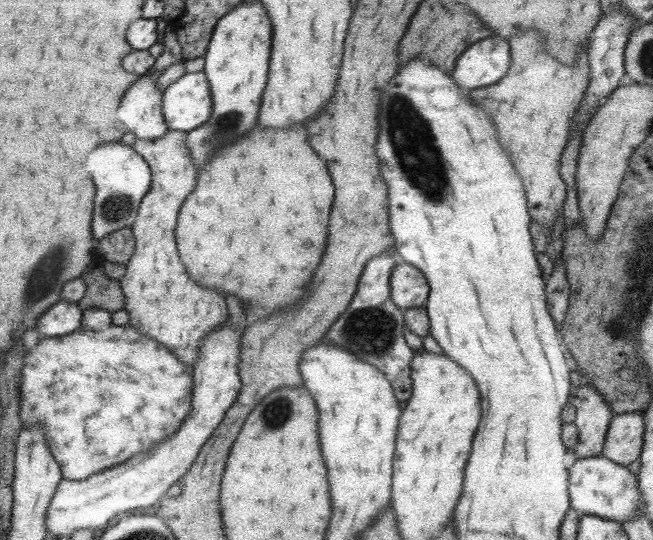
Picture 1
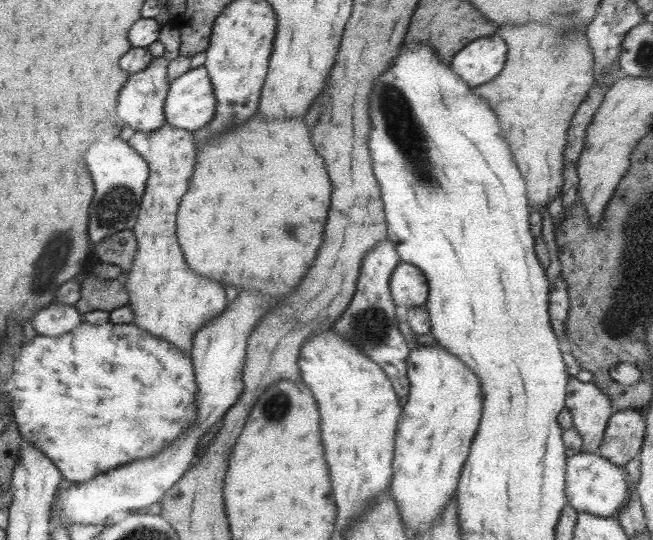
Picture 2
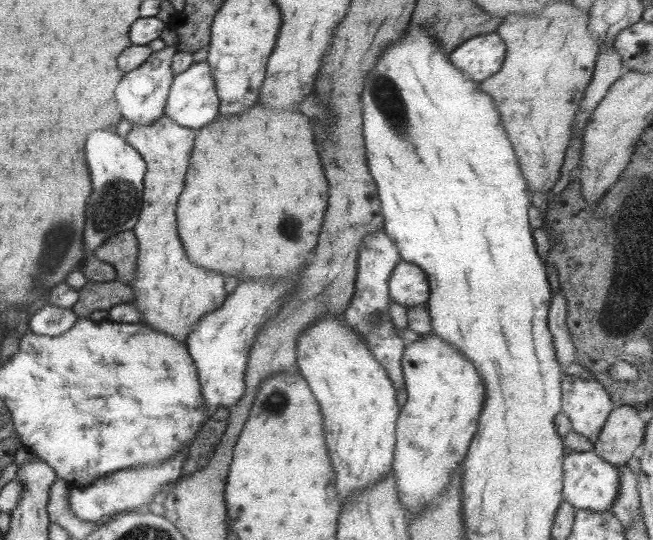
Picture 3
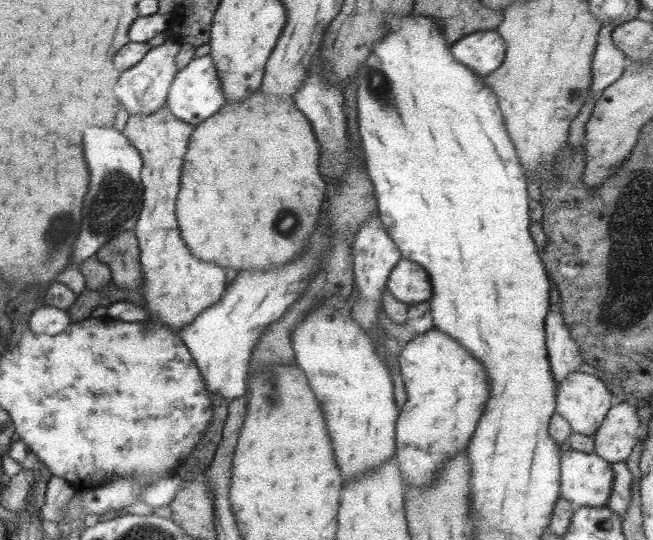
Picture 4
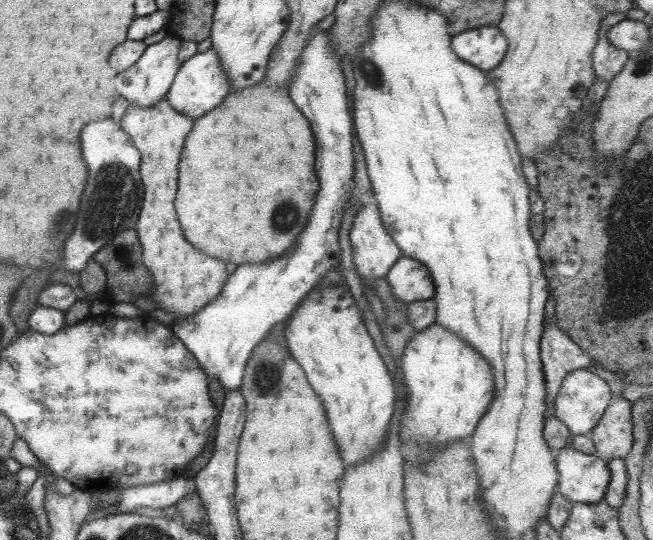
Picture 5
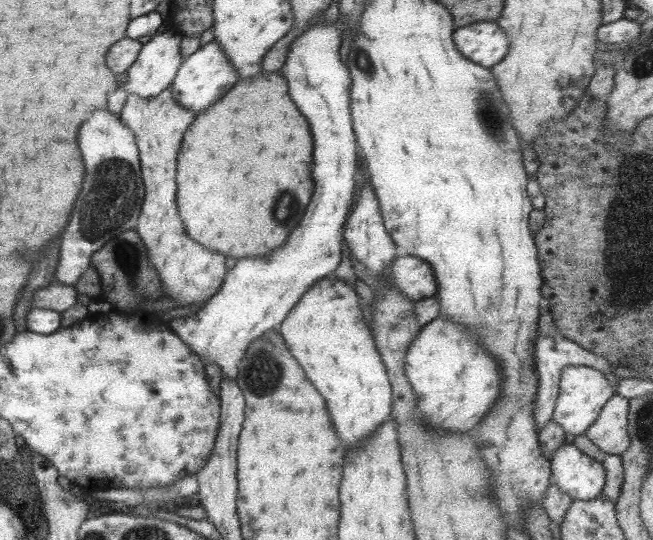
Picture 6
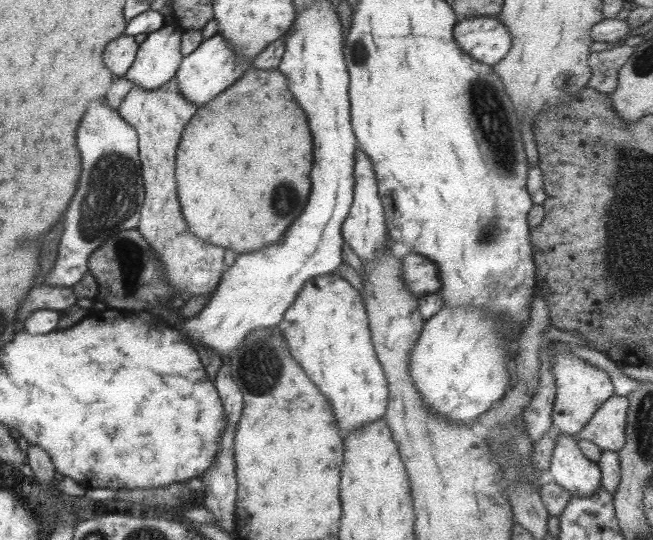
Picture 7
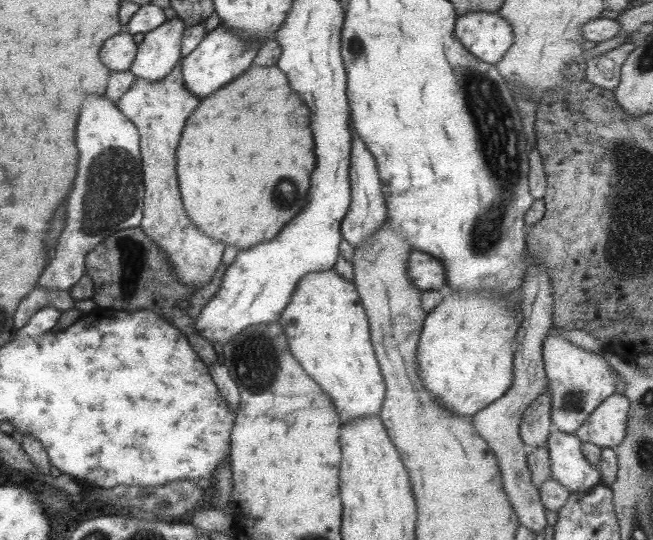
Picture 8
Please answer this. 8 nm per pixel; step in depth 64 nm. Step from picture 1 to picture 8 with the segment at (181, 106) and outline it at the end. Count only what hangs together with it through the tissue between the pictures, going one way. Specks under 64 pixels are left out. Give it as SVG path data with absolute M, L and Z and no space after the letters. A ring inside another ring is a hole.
M215 26L205 33L199 44L186 57L182 58L180 69L183 84L192 95L201 100L249 68L261 46L262 44L257 41L248 41L232 33L225 26Z

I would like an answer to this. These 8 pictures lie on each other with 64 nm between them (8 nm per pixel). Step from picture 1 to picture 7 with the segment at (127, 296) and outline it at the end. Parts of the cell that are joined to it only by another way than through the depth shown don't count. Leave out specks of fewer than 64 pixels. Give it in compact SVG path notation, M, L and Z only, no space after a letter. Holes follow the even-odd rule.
M175 76L163 83L159 88L145 90L133 85L130 91L122 98L116 111L129 126L138 134L138 157L140 160L141 178L144 184L144 199L140 208L140 219L136 229L151 250L155 252L159 264L163 266L164 277L175 294L188 298L199 295L211 295L211 291L217 286L221 275L228 270L223 263L224 250L219 246L211 246L199 238L195 238L189 232L186 220L182 215L176 191L176 180L174 177L175 155L179 139L182 137L183 129L187 121L195 114L196 104L185 100L178 91Z

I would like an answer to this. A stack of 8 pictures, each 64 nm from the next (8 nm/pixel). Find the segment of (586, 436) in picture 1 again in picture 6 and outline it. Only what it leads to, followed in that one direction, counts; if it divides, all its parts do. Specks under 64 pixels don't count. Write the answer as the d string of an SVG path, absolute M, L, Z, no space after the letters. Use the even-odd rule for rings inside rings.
M567 365L561 368L558 386L552 421L556 422L569 438L583 435L585 429L597 418L601 407L614 394L603 373L592 370L588 366Z

